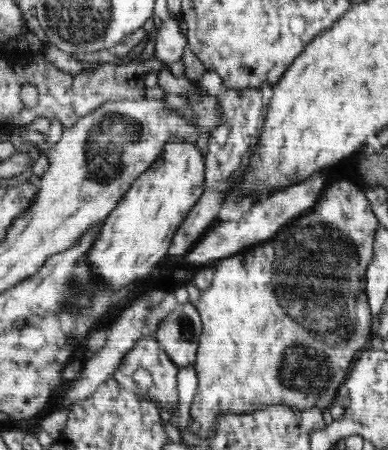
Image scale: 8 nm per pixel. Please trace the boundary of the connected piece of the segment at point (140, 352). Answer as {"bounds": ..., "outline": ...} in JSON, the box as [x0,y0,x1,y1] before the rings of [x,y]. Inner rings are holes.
{"bounds":[112,339,180,413],"outline":[[[140,339],[136,344],[129,349],[124,355],[120,367],[117,368],[112,378],[115,379],[123,389],[142,397],[144,400],[152,400],[156,402],[165,413],[173,410],[178,404],[178,390],[177,390],[177,374],[180,370],[170,357],[161,348],[159,342],[156,340]],[[137,370],[146,370],[152,377],[152,385],[150,388],[140,388],[138,382],[134,380],[134,373]]]}

